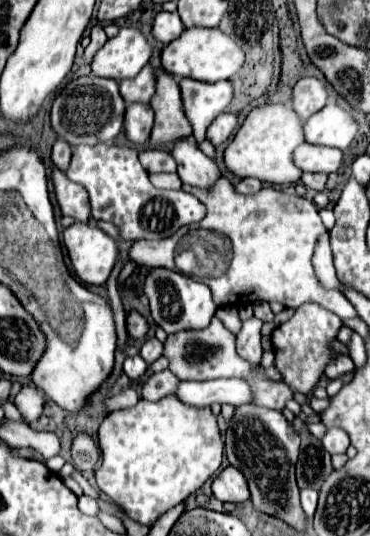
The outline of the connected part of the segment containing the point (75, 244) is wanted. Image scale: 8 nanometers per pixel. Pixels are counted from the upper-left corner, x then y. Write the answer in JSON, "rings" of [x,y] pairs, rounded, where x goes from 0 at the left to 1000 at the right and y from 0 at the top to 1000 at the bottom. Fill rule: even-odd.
{"rings":[[[197,416],[181,424],[170,431],[170,453],[214,524],[284,532],[316,487],[316,453],[241,416]]]}

